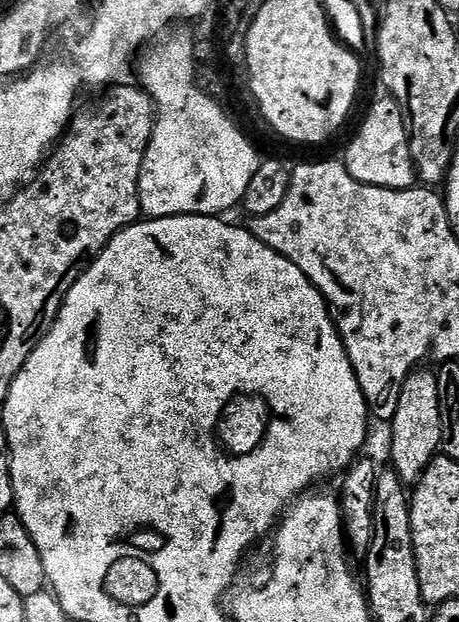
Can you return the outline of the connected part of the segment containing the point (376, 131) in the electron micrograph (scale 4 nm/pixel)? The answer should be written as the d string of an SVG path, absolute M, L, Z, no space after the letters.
M382 97L368 108L355 139L348 144L345 165L359 182L390 190L409 190L416 185L417 175L407 139L405 110L394 98Z

